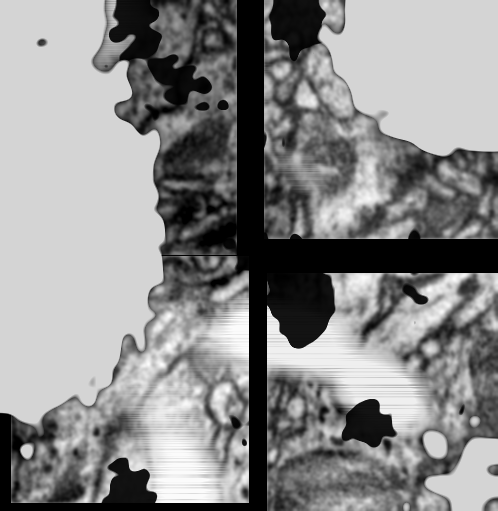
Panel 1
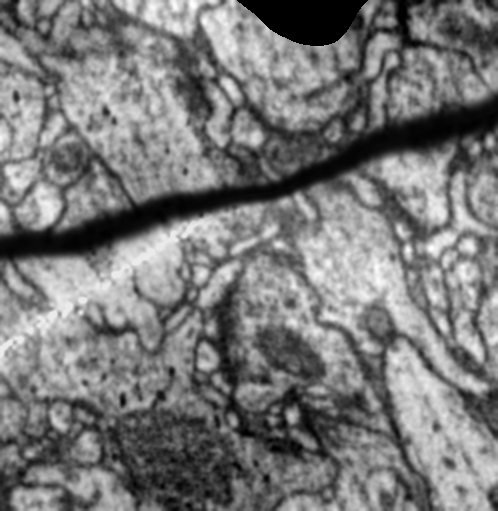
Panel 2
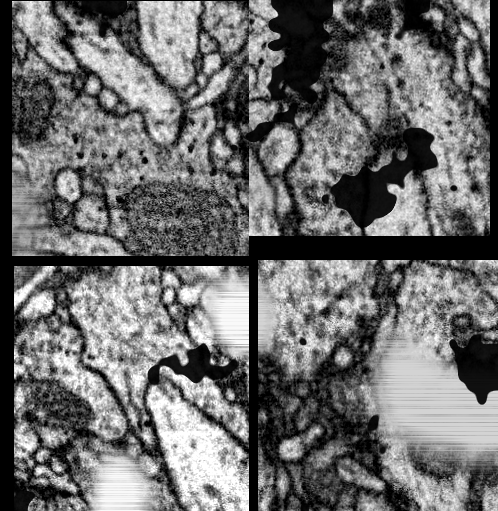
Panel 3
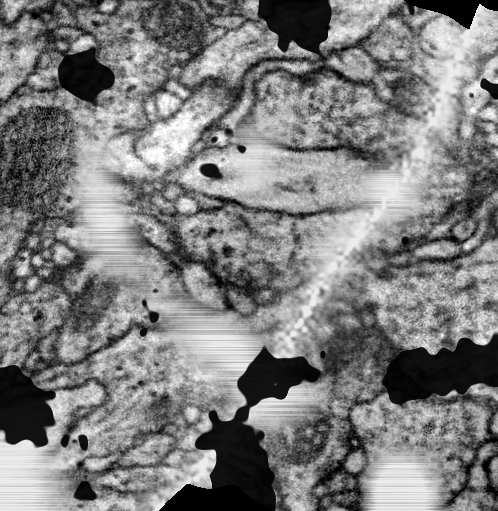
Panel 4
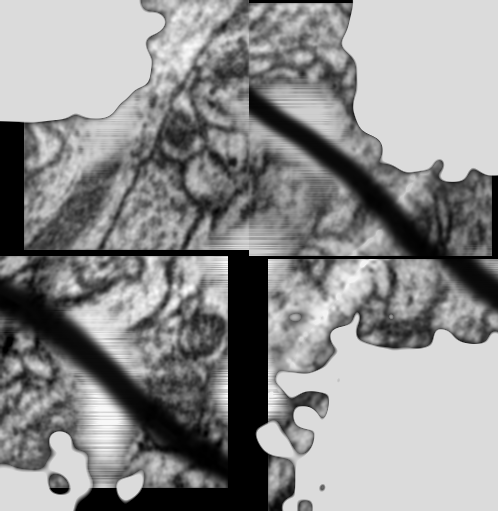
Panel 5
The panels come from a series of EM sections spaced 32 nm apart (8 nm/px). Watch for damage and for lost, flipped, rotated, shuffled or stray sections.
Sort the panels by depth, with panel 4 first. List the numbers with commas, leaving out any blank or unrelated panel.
4, 3, 1, 2, 5

